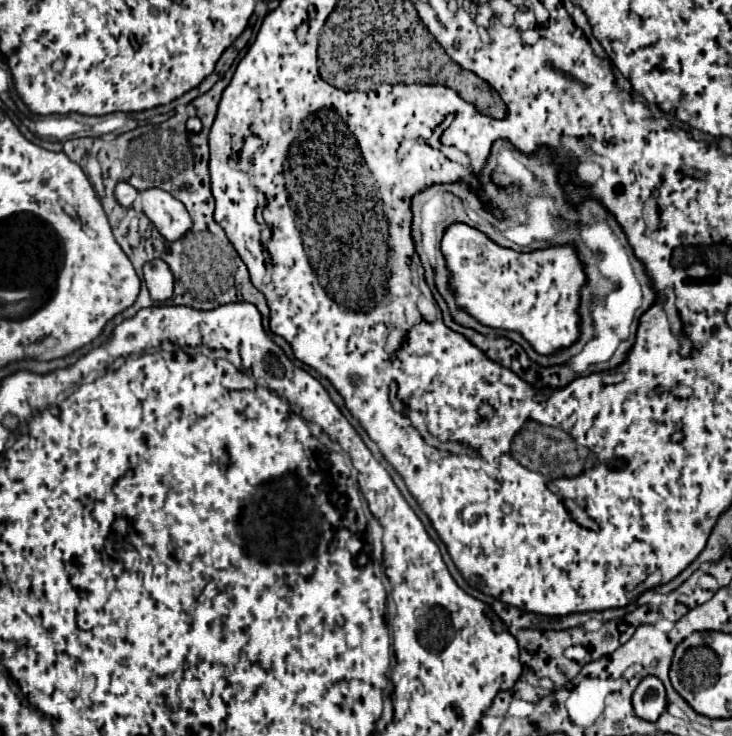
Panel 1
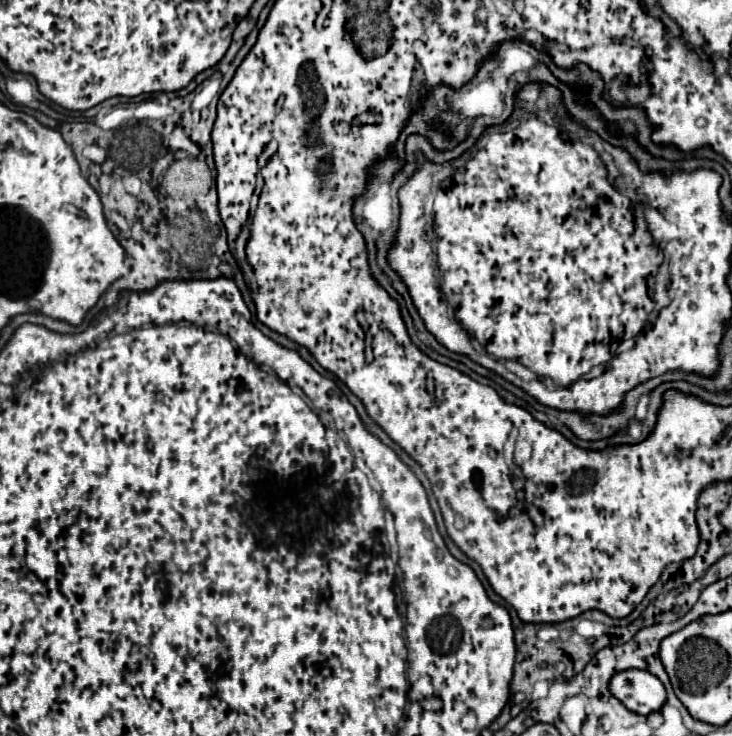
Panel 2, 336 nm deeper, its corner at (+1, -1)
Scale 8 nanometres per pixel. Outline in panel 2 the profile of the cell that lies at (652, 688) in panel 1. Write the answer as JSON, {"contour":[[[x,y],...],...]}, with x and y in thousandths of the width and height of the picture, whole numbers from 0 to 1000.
{"contour":[[[878,909],[840,914],[832,925],[832,936],[859,966],[873,971],[895,969],[908,955],[906,928]]]}

